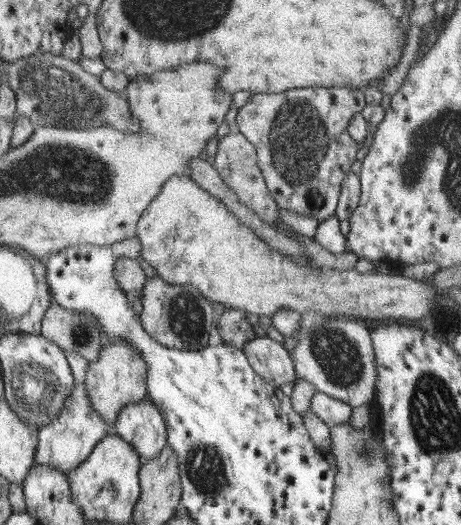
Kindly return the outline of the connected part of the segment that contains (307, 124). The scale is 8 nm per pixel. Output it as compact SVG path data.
M350 87L297 88L282 93L258 93L238 110L235 130L257 147L258 163L277 204L298 215L316 219L319 223L334 217L338 210L342 182L358 154L358 146L350 134L350 121L366 107L363 90Z

